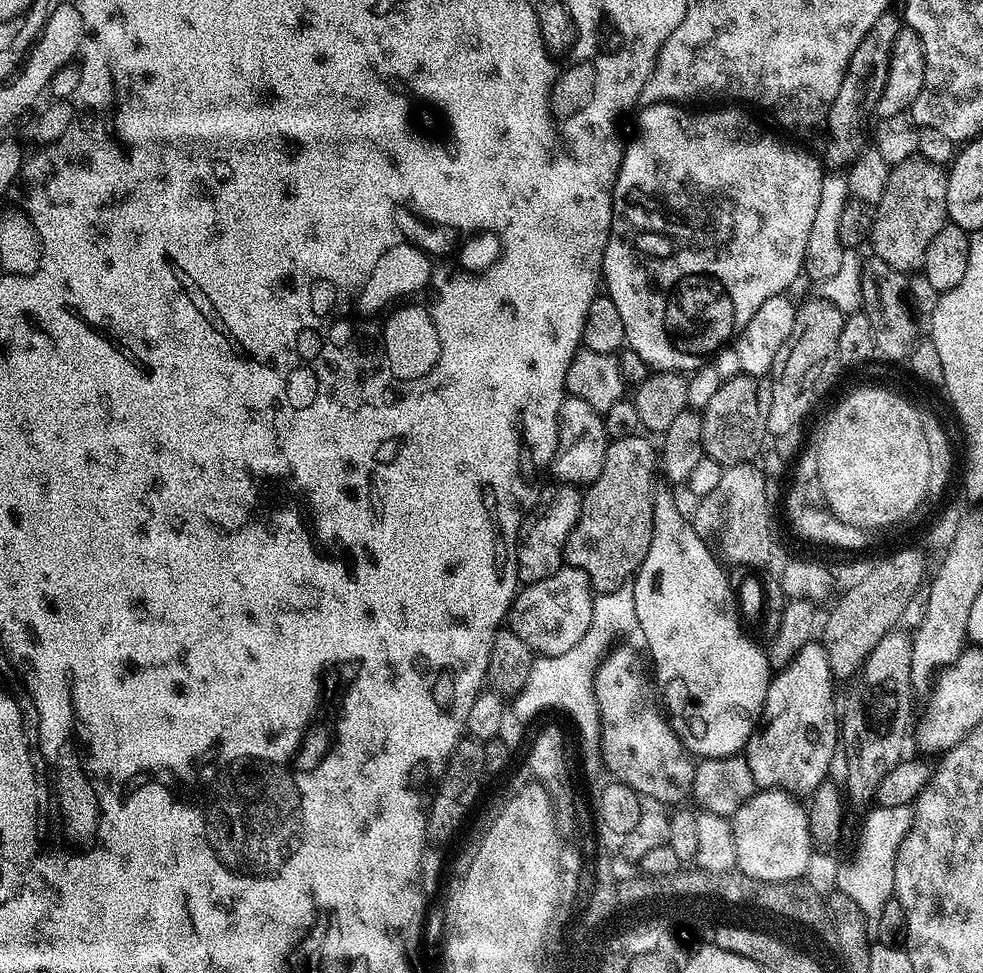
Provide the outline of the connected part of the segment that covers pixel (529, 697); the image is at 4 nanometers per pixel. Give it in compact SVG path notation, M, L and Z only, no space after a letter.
M631 586L620 588L617 592L597 595L592 602L592 625L590 630L586 630L586 634L582 634L582 642L578 642L578 646L570 646L570 650L566 650L566 654L561 656L537 655L530 666L530 678L526 678L526 686L522 686L522 690L510 704L511 715L513 712L520 720L532 720L547 708L561 708L576 723L576 728L584 739L582 756L593 764L590 768L593 778L600 776L601 767L596 763L602 758L596 672L600 669L601 661L619 641L616 639L636 627L634 590Z

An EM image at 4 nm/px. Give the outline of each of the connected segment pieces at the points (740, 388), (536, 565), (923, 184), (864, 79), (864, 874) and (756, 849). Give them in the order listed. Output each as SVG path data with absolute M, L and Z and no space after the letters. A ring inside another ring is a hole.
M745 376L725 380L718 394L702 409L702 442L704 454L725 466L755 461L768 436L770 418L771 379L763 376Z
M551 482L541 487L538 499L520 529L520 539L516 545L516 569L521 585L542 582L564 564L564 547L578 522L578 514L584 501L581 489L574 484Z
M919 154L906 158L906 162L891 165L886 190L874 205L874 226L870 237L871 255L882 258L894 266L894 270L905 274L919 273L924 266L926 249L934 234L949 223L946 210L946 186L948 174L945 165L934 162Z
M889 10L866 30L866 38L858 42L858 50L850 54L850 62L846 66L846 74L842 78L842 86L838 86L838 94L834 102L828 106L828 149L823 159L828 159L827 167L832 170L844 170L853 164L858 154L866 147L864 131L869 131L878 102L882 98L882 90L886 90L886 78L890 74L890 54L894 50L894 38L898 38L902 20L895 11ZM868 119L869 124L868 124Z
M877 805L870 811L862 822L858 840L850 860L842 863L834 879L837 891L853 899L867 918L867 936L869 941L879 941L879 921L882 918L883 907L888 900L893 899L894 890L894 858L897 857L898 846L902 838L909 832L913 824L913 807Z
M757 790L747 802L730 818L734 838L734 848L737 851L736 868L744 876L766 882L782 882L783 880L798 880L805 874L808 863L812 860L814 847L810 830L808 829L808 813L805 805L789 793L779 790Z

